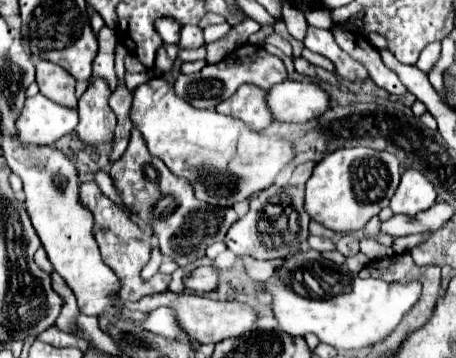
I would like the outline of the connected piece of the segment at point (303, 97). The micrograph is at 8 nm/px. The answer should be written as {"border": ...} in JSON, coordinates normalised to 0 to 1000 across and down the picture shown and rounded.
{"border":[[[623,223],[588,251],[588,296],[601,335],[667,346],[719,307],[719,263],[684,229]]]}

